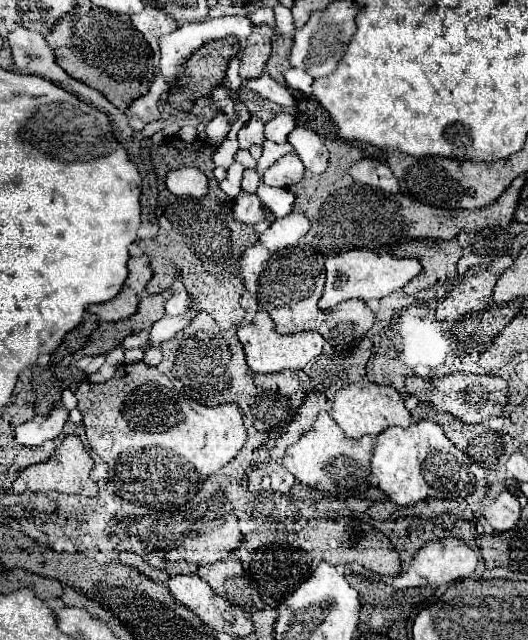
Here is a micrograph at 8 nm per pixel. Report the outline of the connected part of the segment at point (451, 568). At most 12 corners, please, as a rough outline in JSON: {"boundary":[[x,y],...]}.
{"boundary":[[458,538],[424,544],[394,588],[448,586],[477,555]]}

